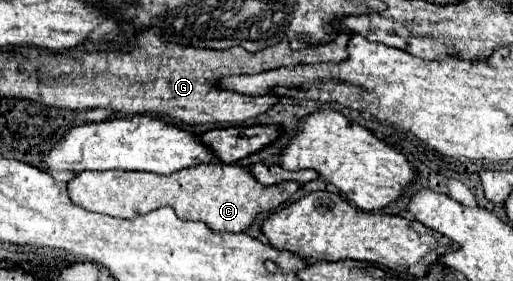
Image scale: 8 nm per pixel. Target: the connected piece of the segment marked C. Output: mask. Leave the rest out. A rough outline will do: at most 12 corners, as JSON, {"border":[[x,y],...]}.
{"border":[[220,160],[168,176],[78,172],[76,206],[116,218],[170,206],[244,232],[298,182],[262,186]]}

